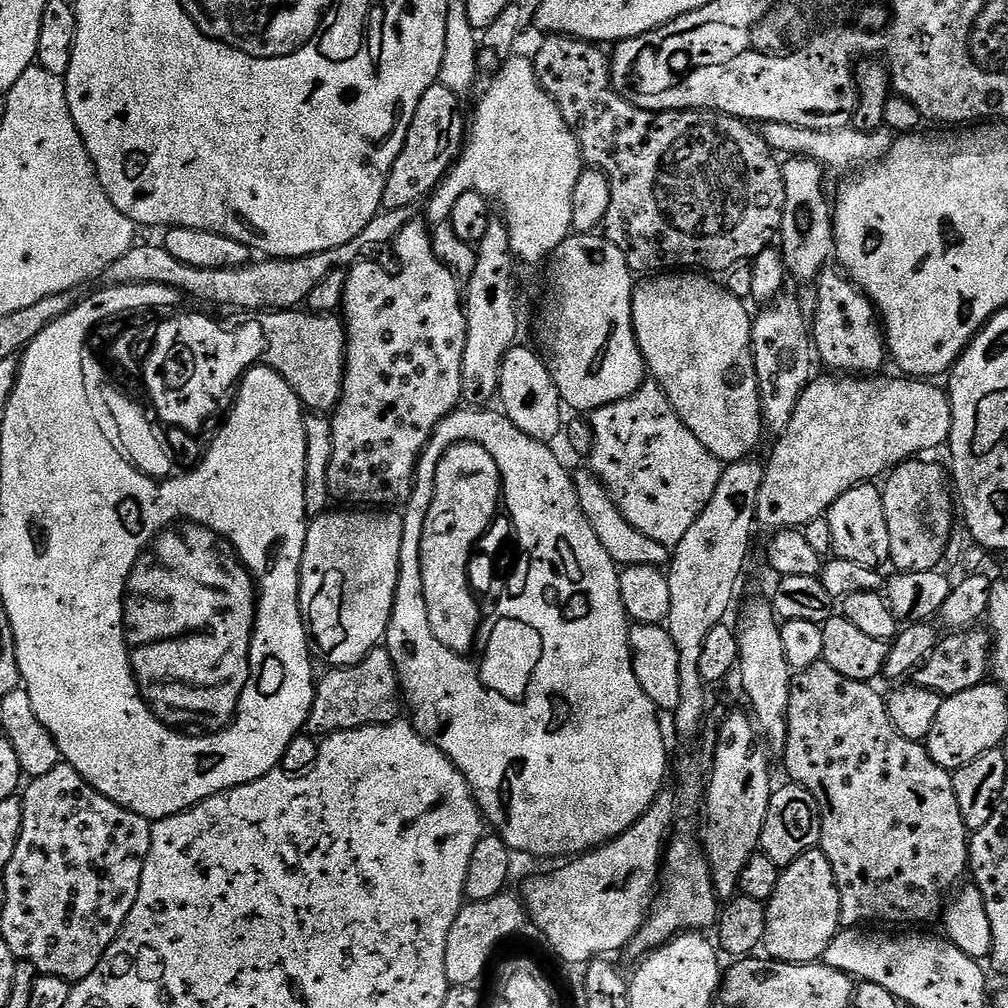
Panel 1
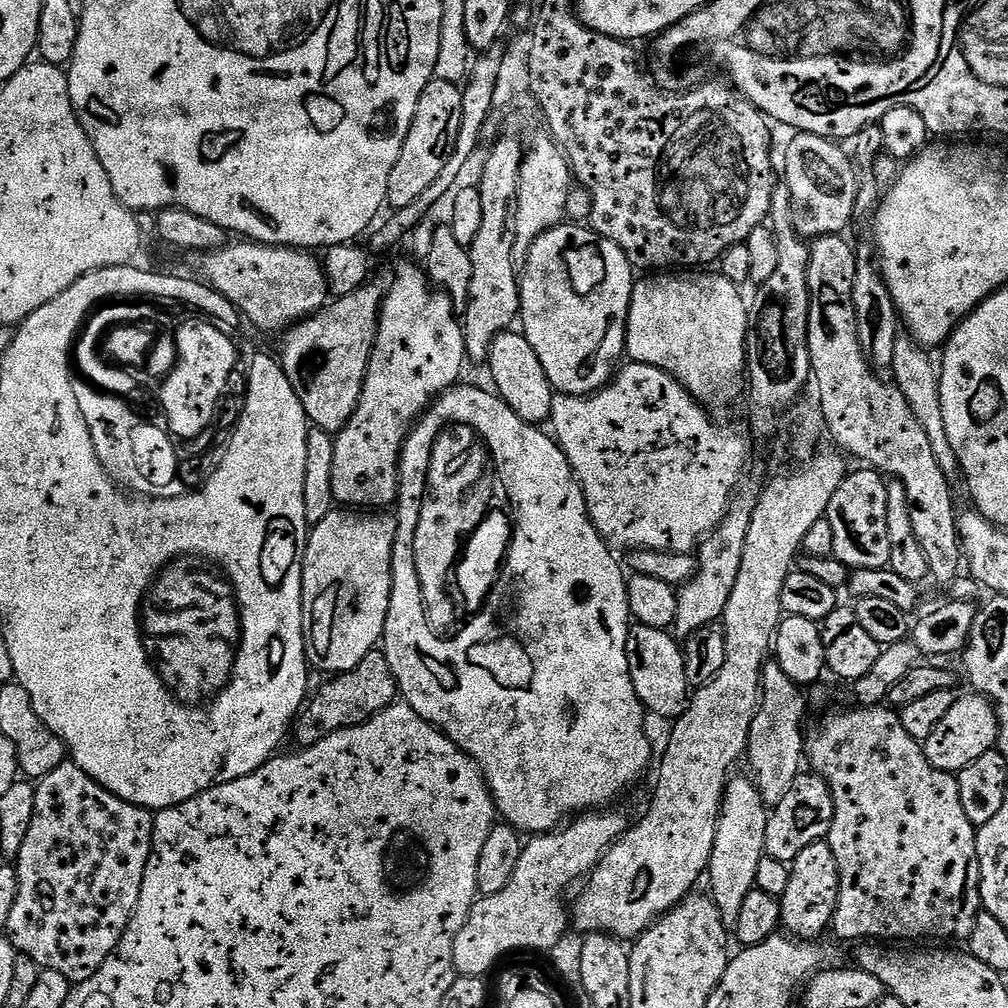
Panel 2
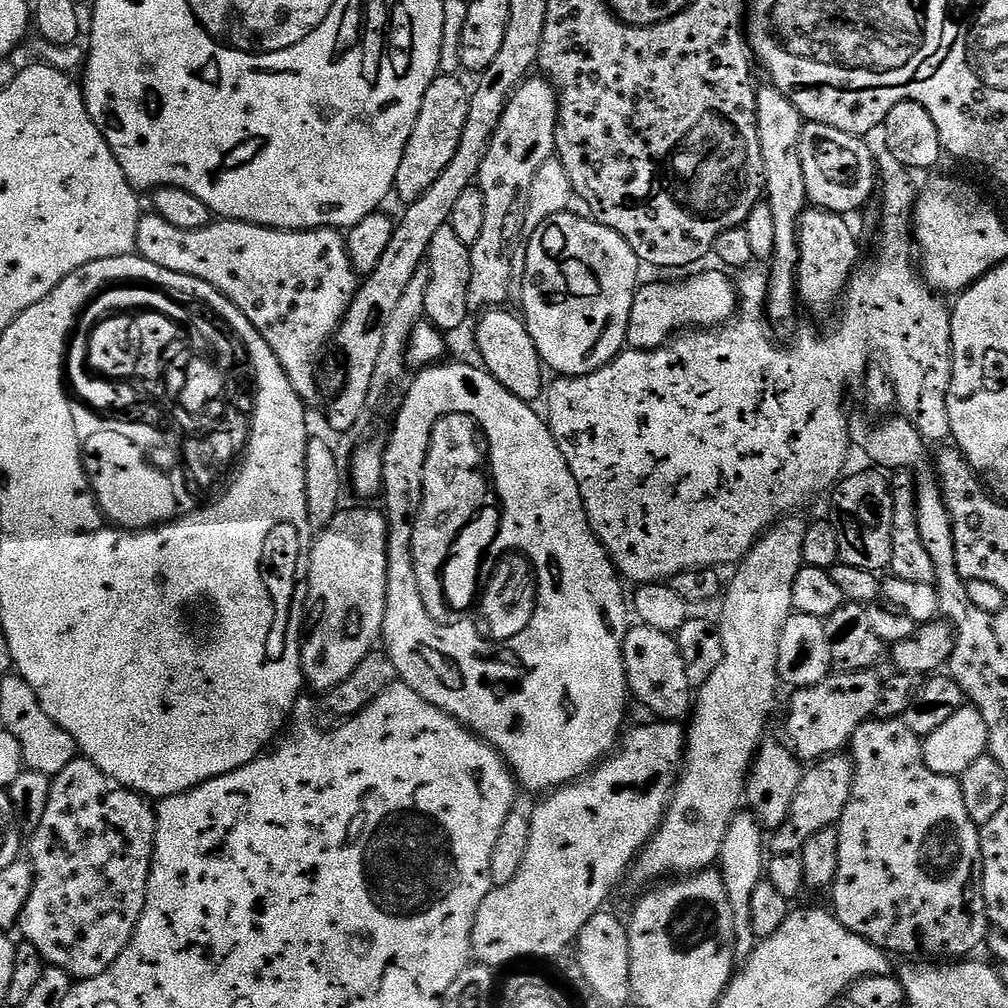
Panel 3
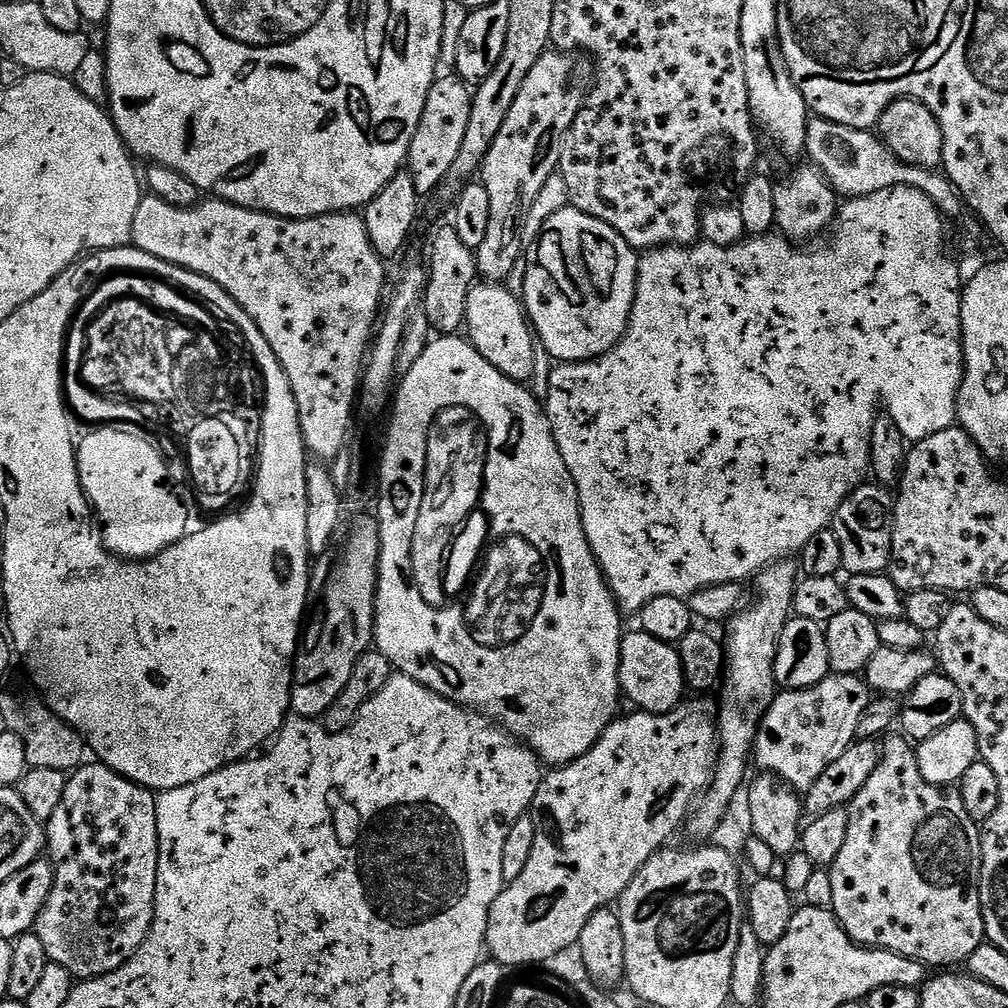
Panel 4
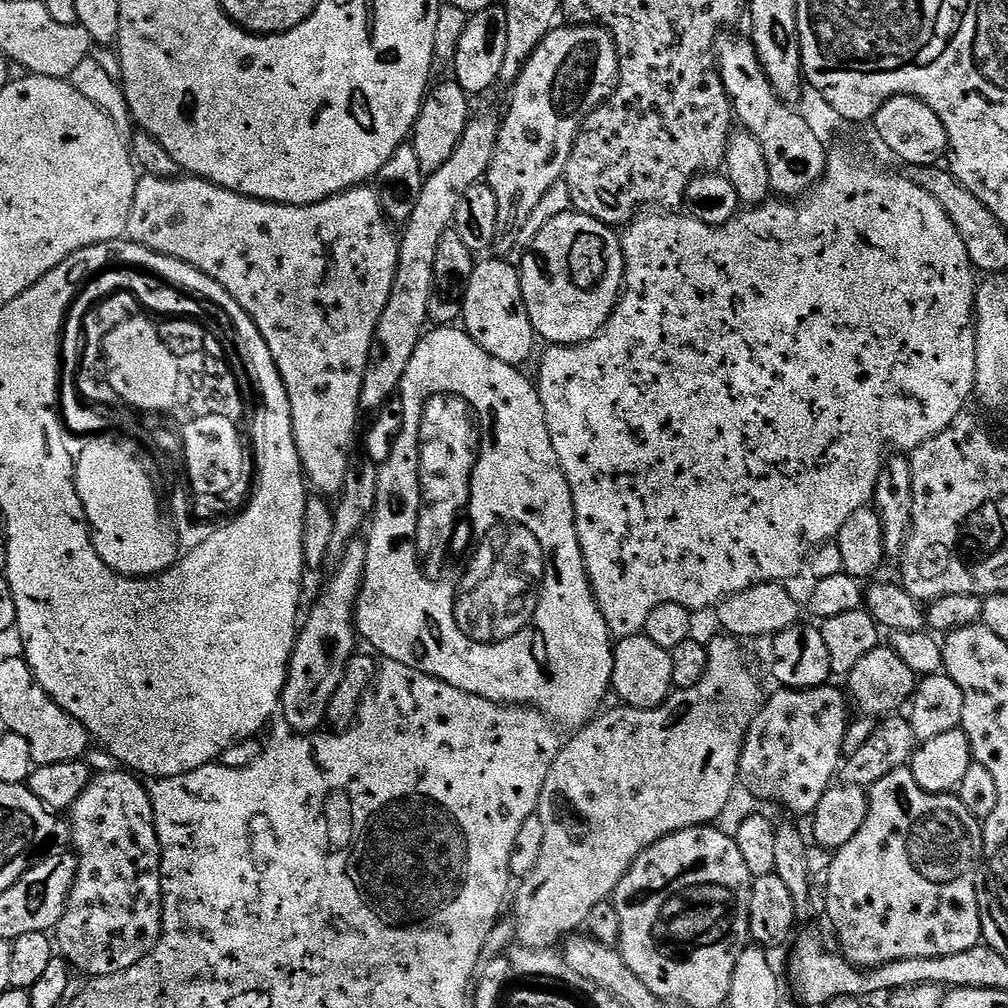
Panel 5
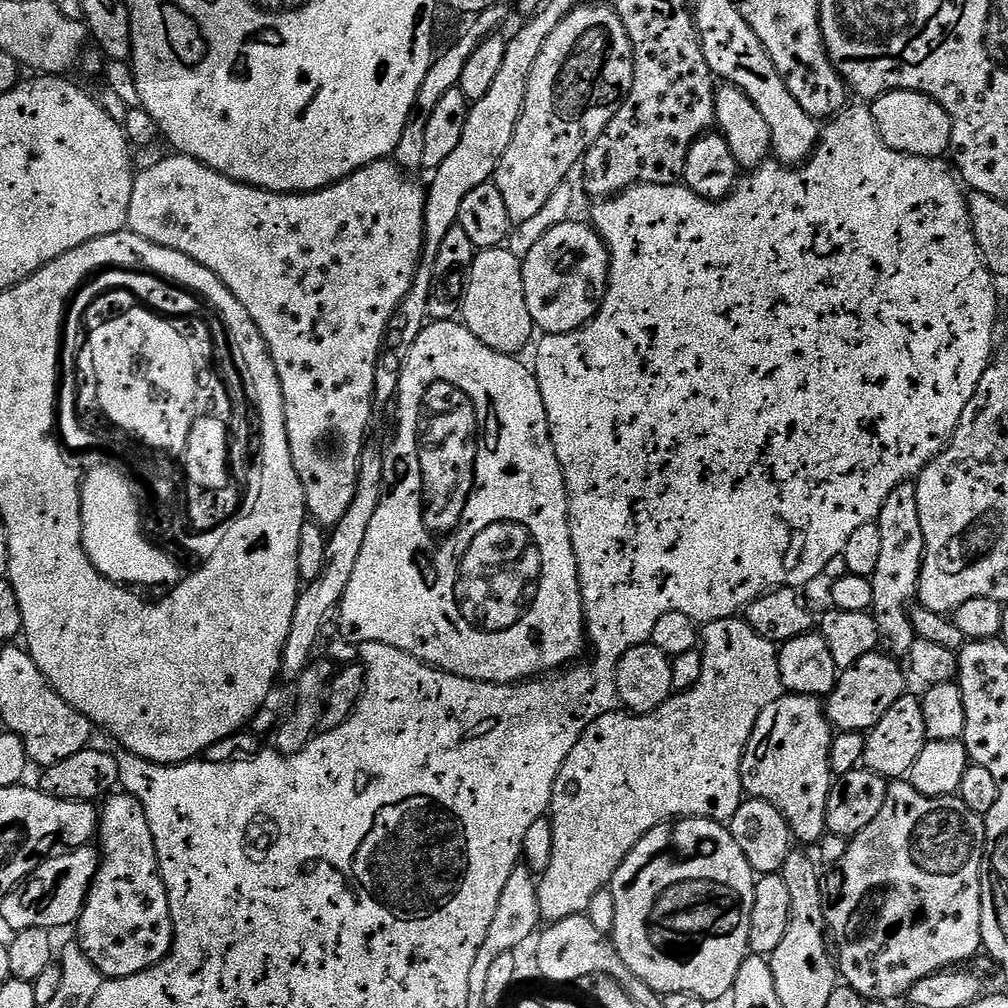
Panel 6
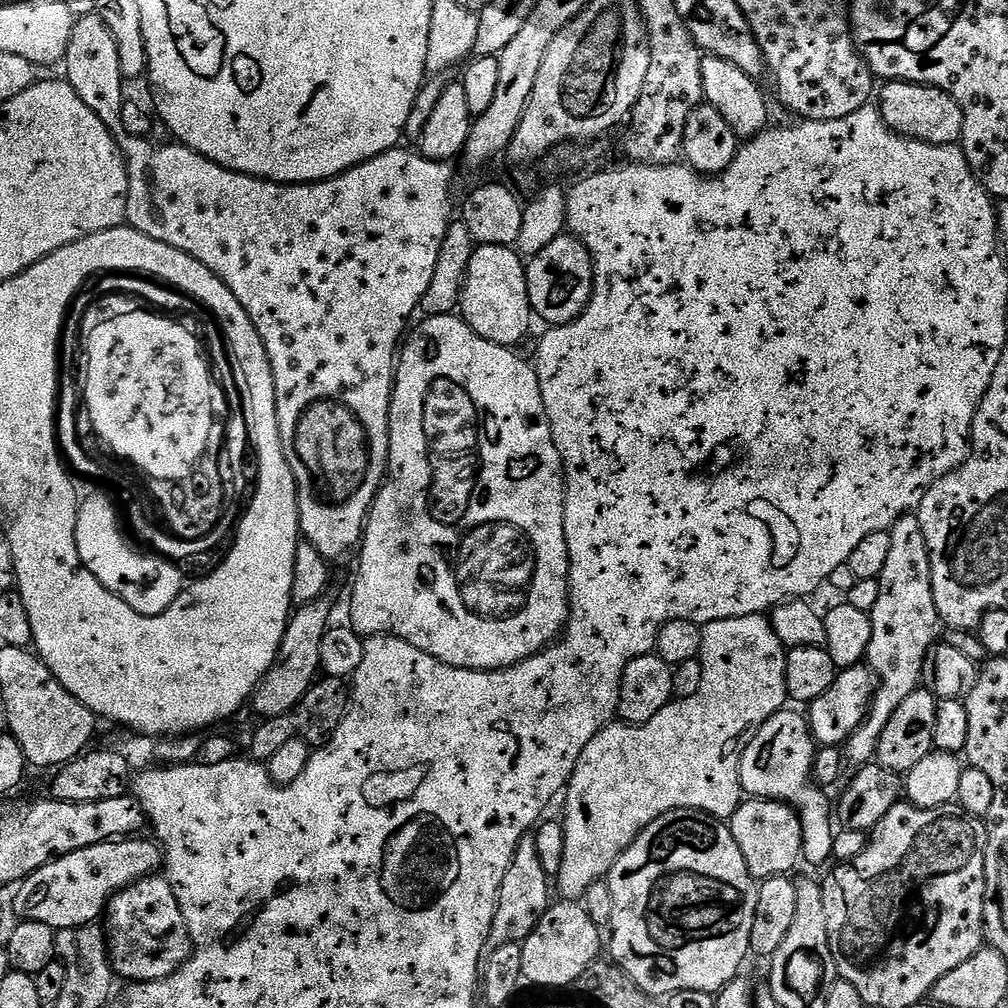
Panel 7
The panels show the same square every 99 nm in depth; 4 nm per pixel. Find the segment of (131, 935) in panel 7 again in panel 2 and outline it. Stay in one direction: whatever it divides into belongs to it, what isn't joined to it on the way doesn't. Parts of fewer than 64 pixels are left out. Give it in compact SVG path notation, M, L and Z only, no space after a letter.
M65 762L58 766L58 770L50 770L36 784L34 796L34 819L30 821L30 830L26 834L26 842L22 842L22 850L16 856L14 867L18 874L18 898L14 898L14 910L10 910L6 935L12 941L12 947L21 956L34 958L34 962L40 969L58 970L58 974L66 974L66 978L72 981L73 985L86 982L98 974L102 962L110 958L110 954L118 946L130 918L136 913L138 898L142 894L142 878L146 874L146 862L152 853L152 831L154 830L154 816L147 808L139 808L98 786L86 770L78 765Z

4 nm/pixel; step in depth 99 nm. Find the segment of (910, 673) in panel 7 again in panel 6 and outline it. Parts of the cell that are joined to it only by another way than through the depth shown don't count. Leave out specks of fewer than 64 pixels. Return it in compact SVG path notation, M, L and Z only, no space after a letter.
M915 483L899 484L886 498L878 521L882 534L878 570L871 576L874 598L871 613L876 617L883 647L897 658L907 657L918 639L910 609L920 590L920 571L924 565L922 518L918 518L918 494Z

